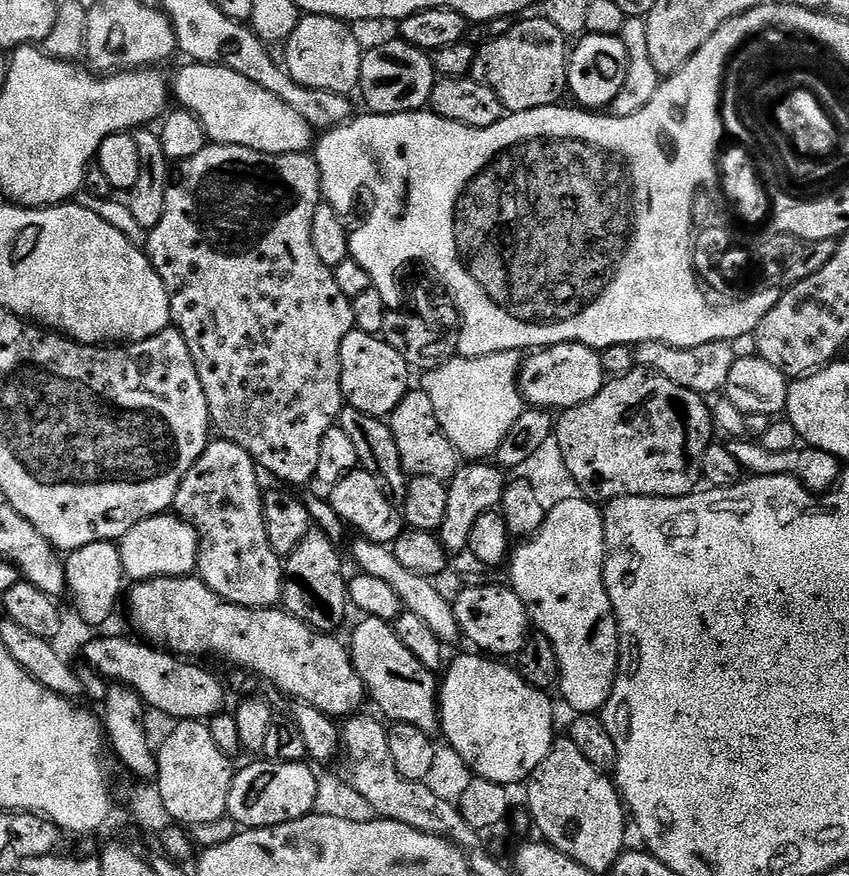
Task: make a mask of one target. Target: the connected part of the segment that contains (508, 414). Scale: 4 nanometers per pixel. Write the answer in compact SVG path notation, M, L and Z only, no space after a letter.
M499 352L489 356L453 358L439 368L423 373L422 391L428 395L430 402L434 402L434 414L438 414L438 422L442 422L442 430L446 438L450 438L450 442L461 457L472 462L480 462L496 454L508 432L518 422L519 416L525 412L526 401L518 383L521 367L520 352Z

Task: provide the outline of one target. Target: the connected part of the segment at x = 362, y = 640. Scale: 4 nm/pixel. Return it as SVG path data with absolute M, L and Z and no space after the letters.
M364 616L352 632L350 651L356 672L362 678L367 695L380 707L381 717L389 716L392 724L418 726L429 734L441 731L440 689L437 677L398 639L395 627L389 621Z

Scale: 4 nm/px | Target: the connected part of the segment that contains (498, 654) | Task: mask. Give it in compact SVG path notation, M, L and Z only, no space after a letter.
M491 582L486 585L474 585L461 587L461 592L454 596L454 607L458 624L466 641L473 644L473 649L487 654L492 658L516 658L530 639L530 621L528 608L518 598L518 594L511 586Z

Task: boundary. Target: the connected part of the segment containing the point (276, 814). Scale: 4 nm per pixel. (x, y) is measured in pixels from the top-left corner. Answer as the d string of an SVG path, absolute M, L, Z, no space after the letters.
M263 762L248 764L232 777L228 816L240 823L241 829L273 828L286 822L294 822L315 813L318 782L312 764L308 762Z

